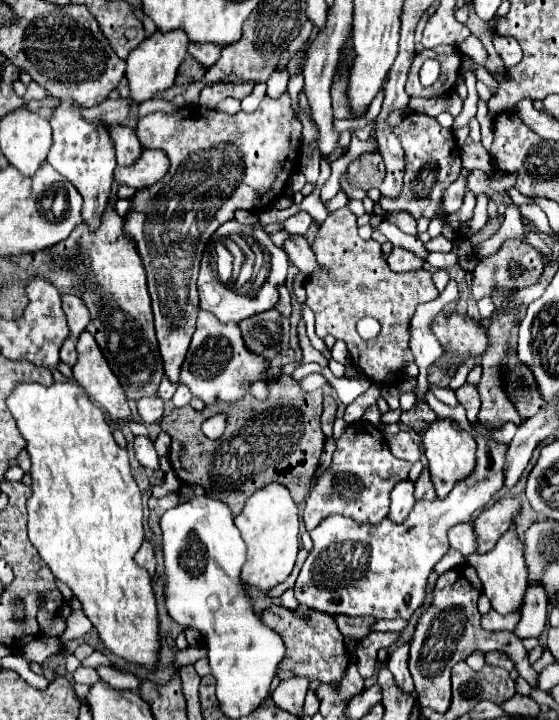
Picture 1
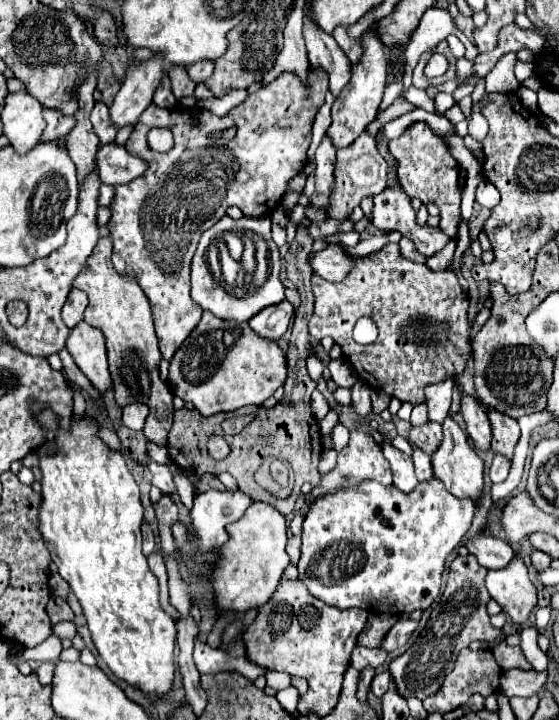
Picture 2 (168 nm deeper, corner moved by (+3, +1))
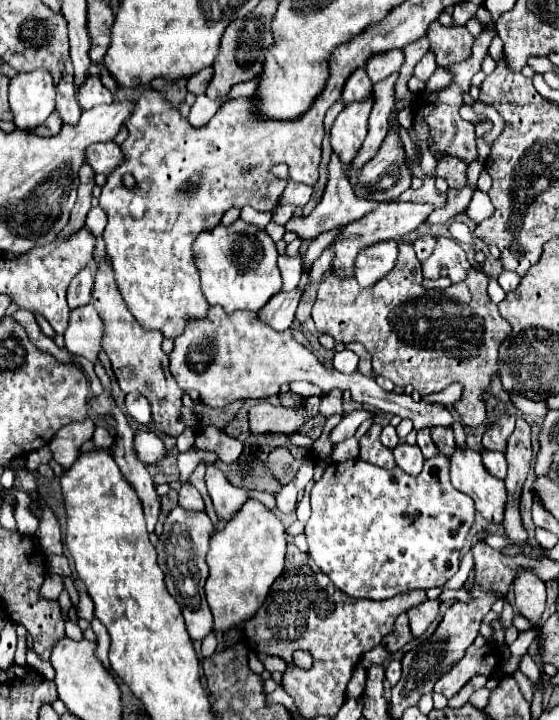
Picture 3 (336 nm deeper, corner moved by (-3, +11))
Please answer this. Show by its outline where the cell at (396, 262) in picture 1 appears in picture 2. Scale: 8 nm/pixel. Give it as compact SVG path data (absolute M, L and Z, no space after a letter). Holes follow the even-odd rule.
M403 237L403 239L399 241L399 245L401 245L401 253L403 253L405 257L409 257L409 259L415 261L415 263L425 263L427 257L421 255L421 253L413 247L413 241L411 241L411 239L405 239L405 237Z

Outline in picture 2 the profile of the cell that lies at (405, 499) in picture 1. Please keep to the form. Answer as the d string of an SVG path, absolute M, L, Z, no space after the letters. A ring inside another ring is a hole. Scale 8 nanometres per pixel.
M385 443L383 445L383 455L385 459L389 461L391 465L391 471L393 471L393 485L399 487L401 491L409 493L413 491L413 487L419 483L417 477L415 477L415 471L413 471L413 461L409 455L397 451L391 443Z

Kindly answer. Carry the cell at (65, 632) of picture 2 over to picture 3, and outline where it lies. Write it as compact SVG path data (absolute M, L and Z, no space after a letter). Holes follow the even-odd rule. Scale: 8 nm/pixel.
M79 593L79 605L77 605L77 617L79 619L93 619L93 601L89 599L87 593Z

